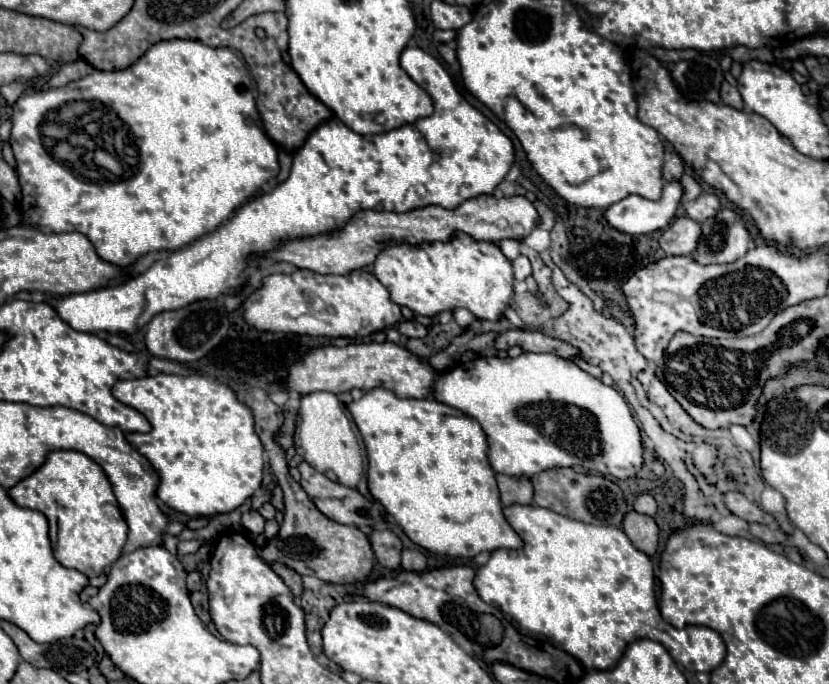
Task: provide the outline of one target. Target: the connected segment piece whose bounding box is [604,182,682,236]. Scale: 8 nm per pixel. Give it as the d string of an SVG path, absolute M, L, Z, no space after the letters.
M668 182L658 200L652 202L642 196L630 194L624 200L606 208L604 218L612 228L624 234L630 236L650 234L670 224L670 220L676 214L680 196L682 196L680 182Z

